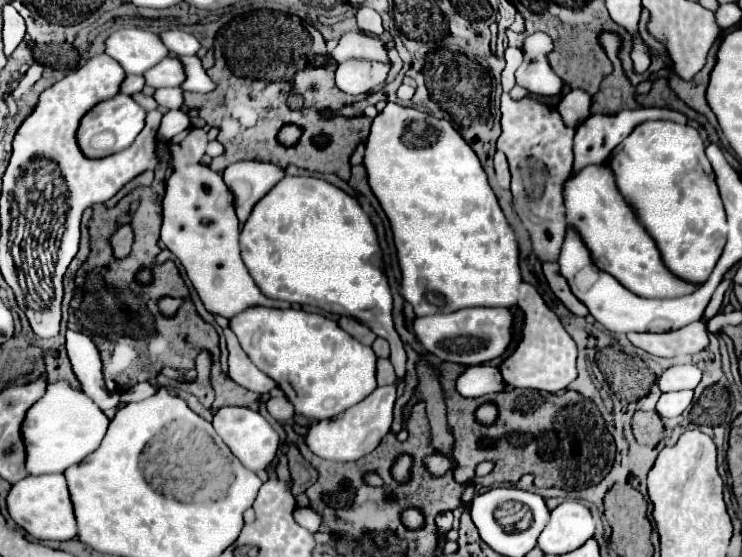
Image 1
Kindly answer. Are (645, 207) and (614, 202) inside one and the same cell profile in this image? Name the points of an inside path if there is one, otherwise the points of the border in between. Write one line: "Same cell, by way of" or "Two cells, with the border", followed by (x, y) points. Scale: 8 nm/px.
Two cells, with the border (607, 163), (613, 169), (621, 194), (633, 207), (633, 210), (638, 214), (639, 220), (651, 235), (651, 238), (656, 242), (662, 259)

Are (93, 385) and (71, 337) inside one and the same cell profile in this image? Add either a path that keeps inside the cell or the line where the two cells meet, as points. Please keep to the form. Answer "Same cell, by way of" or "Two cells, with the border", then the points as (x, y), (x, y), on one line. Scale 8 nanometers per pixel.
Same cell, by way of (85, 361)

